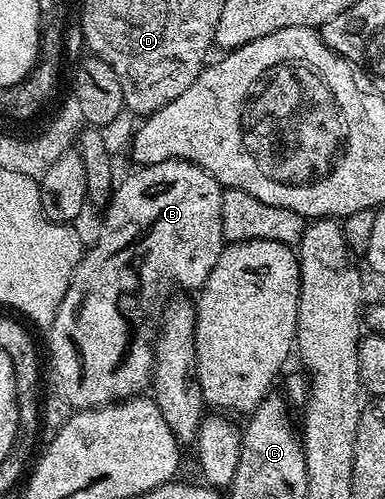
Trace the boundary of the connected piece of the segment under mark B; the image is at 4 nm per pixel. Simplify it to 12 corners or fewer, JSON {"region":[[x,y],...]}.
{"region":[[169,158],[118,184],[47,327],[74,411],[138,397],[131,305],[200,291],[223,187]]}

